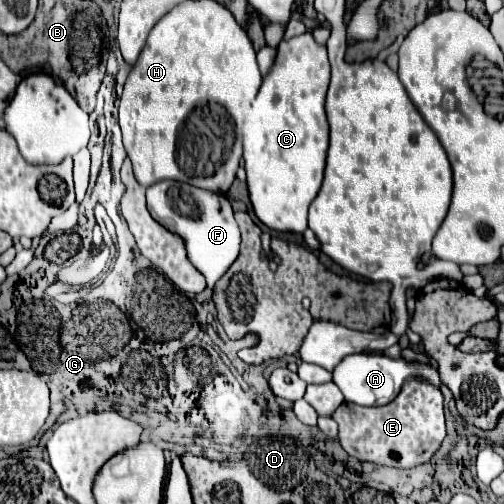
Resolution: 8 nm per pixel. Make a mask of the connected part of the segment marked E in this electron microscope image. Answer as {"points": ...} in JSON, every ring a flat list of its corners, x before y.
{"points":[[410,379,400,395,384,407,360,407,354,403,342,403,332,417,318,417,318,427,328,437,336,437,344,451,358,461,370,461,388,467,416,467,430,461,446,437,442,393,420,379]]}

